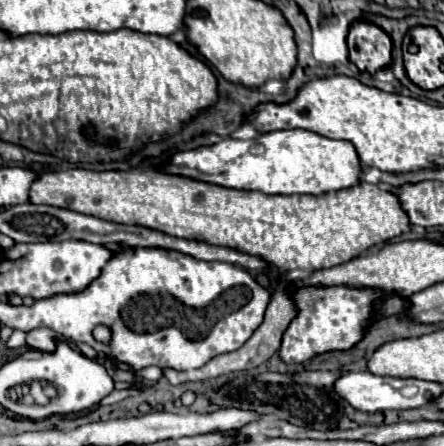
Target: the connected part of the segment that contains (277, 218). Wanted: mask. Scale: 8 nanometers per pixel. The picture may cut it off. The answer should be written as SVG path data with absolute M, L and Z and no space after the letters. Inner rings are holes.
M70 168L58 172L40 174L30 186L30 202L32 204L48 204L56 208L66 208L82 214L96 216L102 220L118 222L118 224L134 224L164 232L168 236L198 240L212 246L238 248L244 254L258 256L270 266L278 270L306 270L314 272L320 268L338 266L348 262L350 258L366 252L368 248L382 244L404 230L410 228L406 214L398 206L394 194L374 186L374 184L356 184L352 188L344 188L338 192L322 194L322 196L268 196L264 192L246 192L222 188L182 176L168 176L160 170L84 170Z

